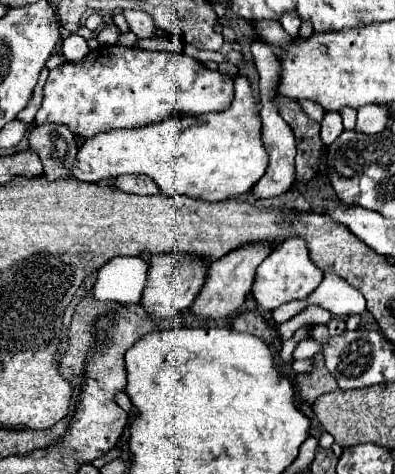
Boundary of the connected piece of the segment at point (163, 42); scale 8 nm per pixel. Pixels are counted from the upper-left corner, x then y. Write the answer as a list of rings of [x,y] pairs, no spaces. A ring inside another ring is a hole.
[[[152,36],[148,40],[138,40],[136,42],[136,48],[142,48],[142,50],[156,50],[156,52],[182,52],[184,50],[184,44],[182,42],[172,42],[164,36]]]

